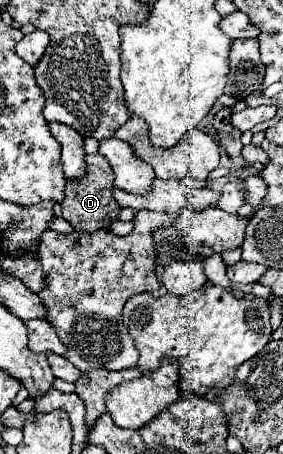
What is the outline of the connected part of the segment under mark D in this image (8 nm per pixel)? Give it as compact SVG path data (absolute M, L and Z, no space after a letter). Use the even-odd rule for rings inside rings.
M99 153L85 155L87 171L81 179L67 181L65 185L65 199L61 203L63 217L75 227L75 231L97 231L97 229L107 229L117 217L119 217L119 207L113 199L111 187L113 187L113 171L107 159Z

